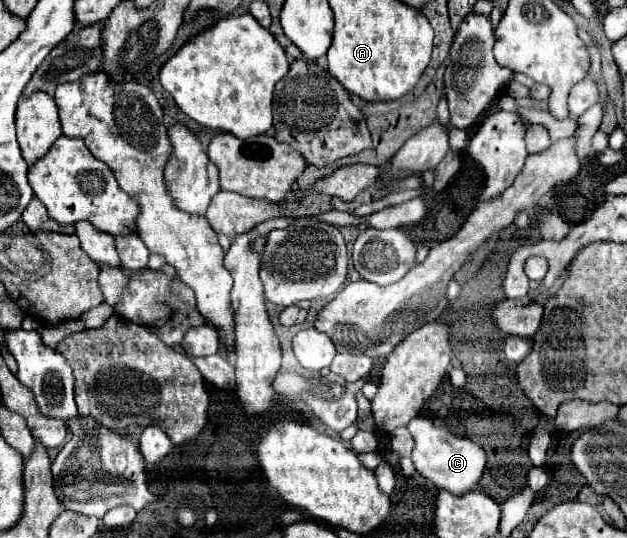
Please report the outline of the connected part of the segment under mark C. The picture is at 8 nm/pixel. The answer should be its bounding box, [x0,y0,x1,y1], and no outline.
[407,415,487,493]

